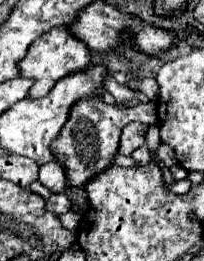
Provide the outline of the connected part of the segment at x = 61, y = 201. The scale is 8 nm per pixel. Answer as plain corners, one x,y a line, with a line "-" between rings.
55,193
47,199
47,209
61,215
61,213
67,213
67,211
73,211
73,203
67,199
67,195
63,193

